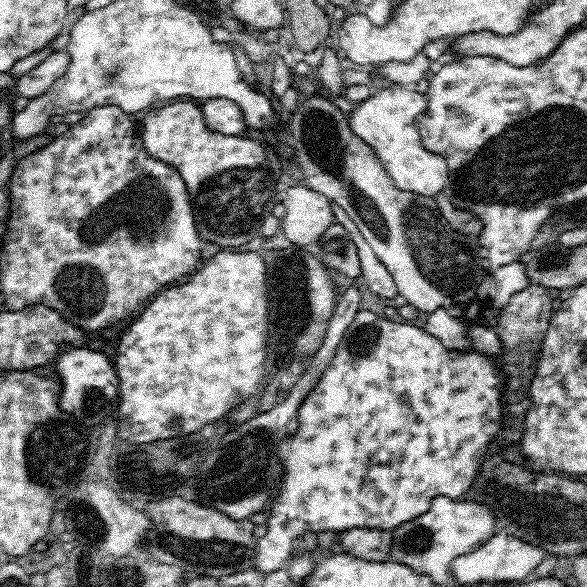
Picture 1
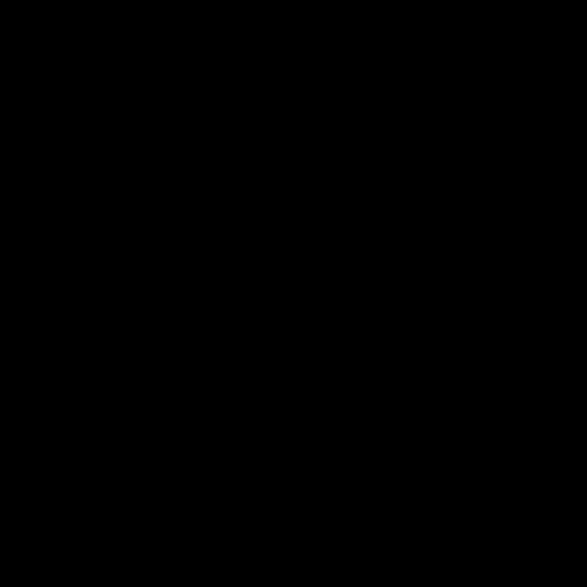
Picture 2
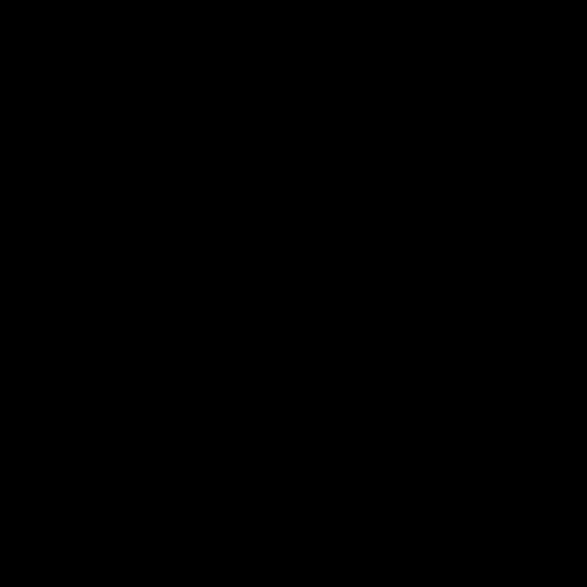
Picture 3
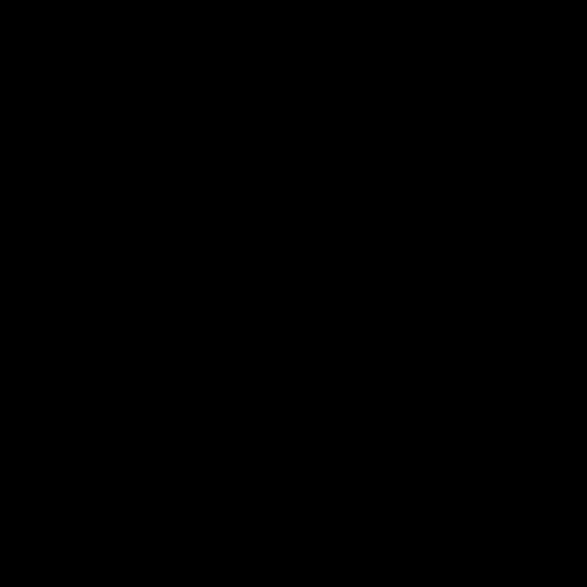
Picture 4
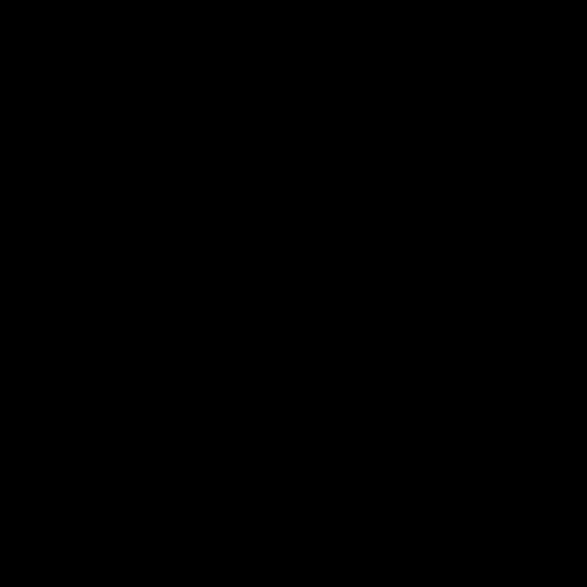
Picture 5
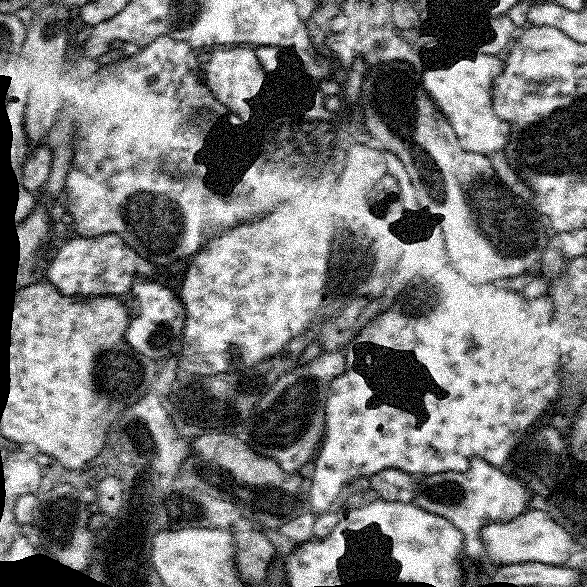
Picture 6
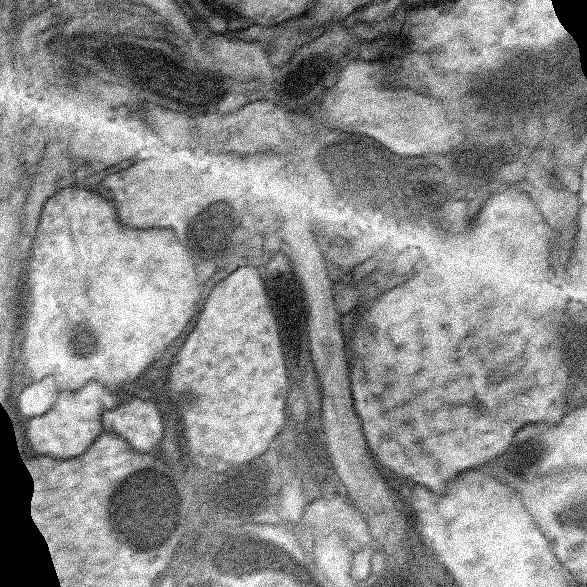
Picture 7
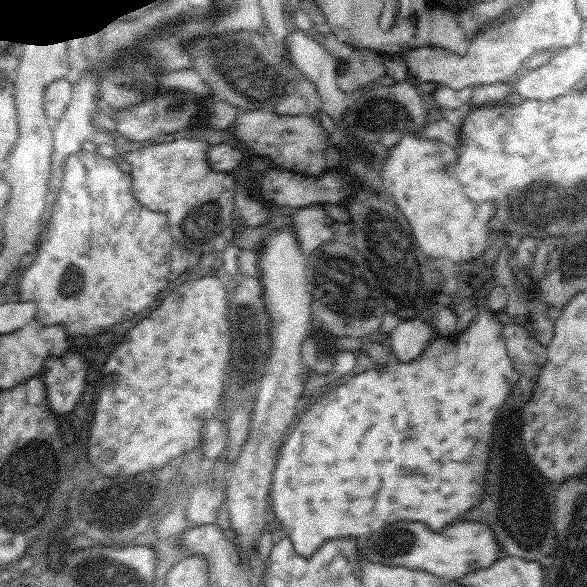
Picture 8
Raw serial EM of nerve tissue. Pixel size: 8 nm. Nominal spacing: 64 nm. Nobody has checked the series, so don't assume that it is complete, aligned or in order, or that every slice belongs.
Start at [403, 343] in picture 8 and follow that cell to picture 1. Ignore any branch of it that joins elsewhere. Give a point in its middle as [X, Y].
[453, 332]

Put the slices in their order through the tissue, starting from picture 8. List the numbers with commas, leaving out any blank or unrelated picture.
8, 7, 1, 6

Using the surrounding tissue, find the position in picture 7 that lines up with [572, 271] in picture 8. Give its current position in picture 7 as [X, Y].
[582, 123]

